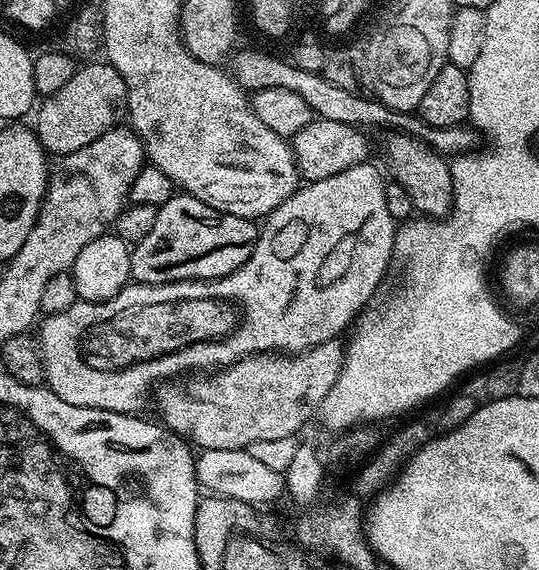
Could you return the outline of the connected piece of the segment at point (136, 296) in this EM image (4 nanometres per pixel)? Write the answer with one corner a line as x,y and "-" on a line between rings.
372,161
359,163
342,173
334,173
334,177
305,182
286,201
282,201
279,211
272,212
270,218
263,224
262,234
259,241
256,242
256,250
250,253
247,264
234,269
232,275
211,281
185,281
183,283
155,284
132,281
129,282
128,286
123,287
117,295
106,301
101,303
78,301
62,313
47,316
39,324
41,327
38,346
40,356
44,359
44,383
48,390
58,397
62,397
62,401
66,401
66,405
78,405
90,409
116,411
120,415
131,415
143,412
144,402
147,399
149,402
150,392
154,385
161,381
171,381
177,377
187,376
189,373
211,373
217,370
218,365
236,363
248,355
262,355
268,352
280,353
285,349
309,351
310,348
317,347
323,340
336,339
338,335
336,331
342,330
344,323
351,321
352,315
354,319
361,314
362,309
369,306
368,291
374,290
376,283
383,281
384,267
391,265
392,251
394,255
394,246
398,241
394,234
398,227
397,220
390,217
390,209
384,203
386,179
382,171
382,176
380,176
380,171
374,163

